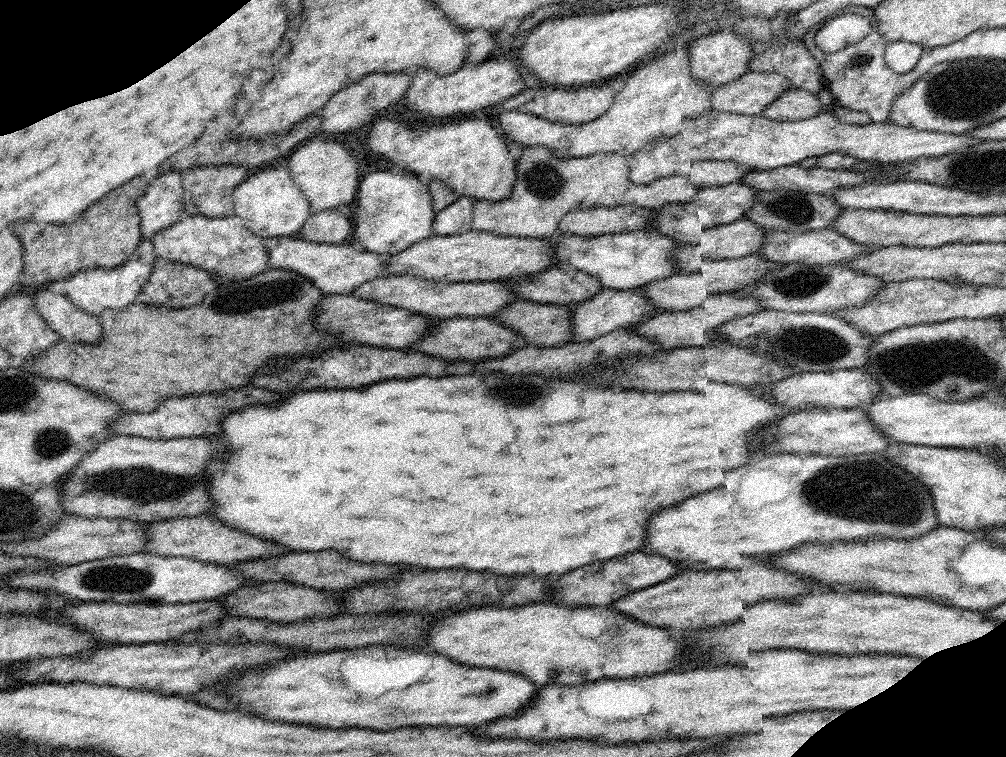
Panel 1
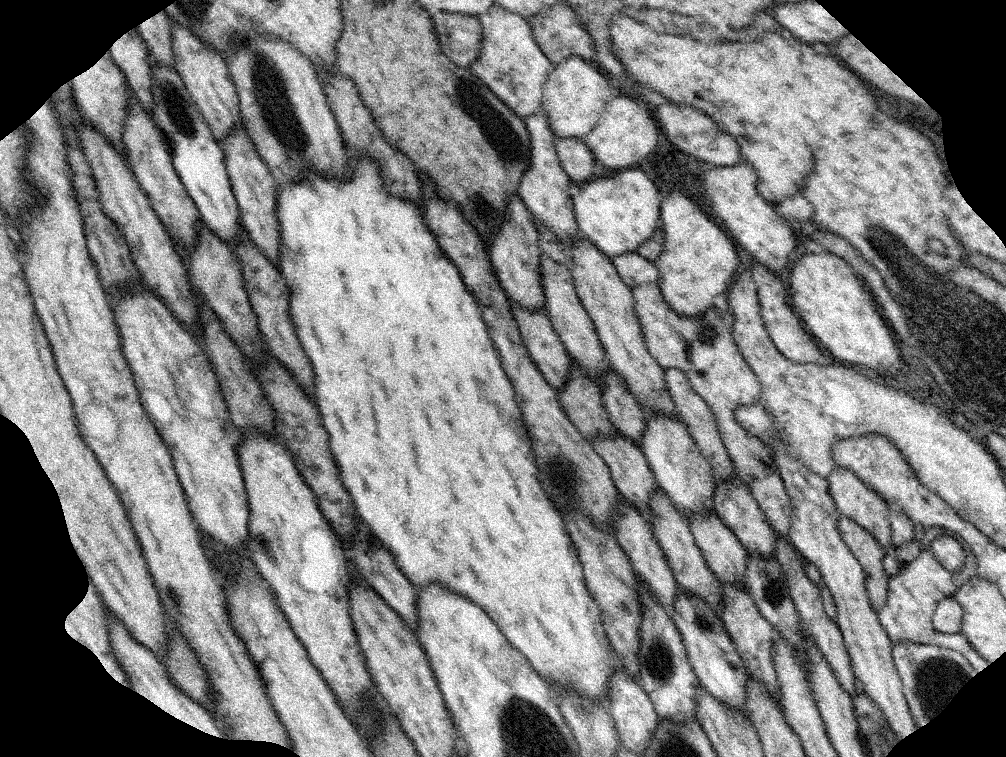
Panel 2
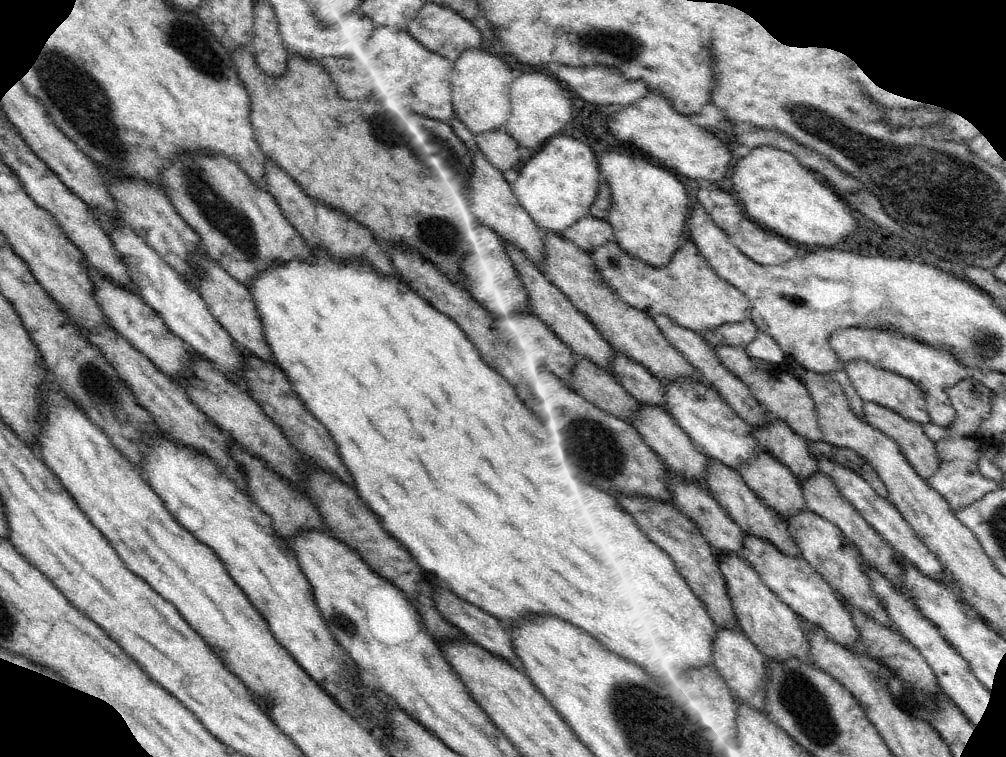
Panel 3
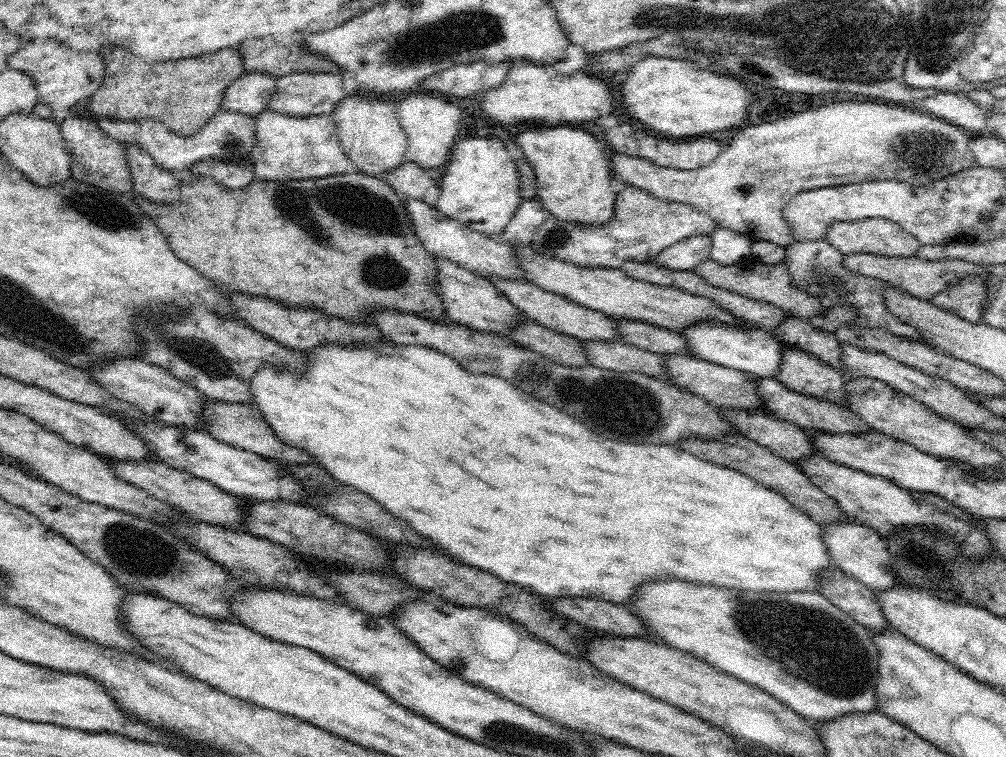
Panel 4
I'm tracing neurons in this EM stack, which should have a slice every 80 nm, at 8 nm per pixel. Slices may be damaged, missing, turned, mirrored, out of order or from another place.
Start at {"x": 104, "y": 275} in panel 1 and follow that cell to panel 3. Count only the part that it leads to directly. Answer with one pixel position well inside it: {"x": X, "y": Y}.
{"x": 301, "y": 32}

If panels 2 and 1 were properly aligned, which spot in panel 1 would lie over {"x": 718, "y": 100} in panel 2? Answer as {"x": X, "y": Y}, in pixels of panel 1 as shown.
{"x": 335, "y": 77}

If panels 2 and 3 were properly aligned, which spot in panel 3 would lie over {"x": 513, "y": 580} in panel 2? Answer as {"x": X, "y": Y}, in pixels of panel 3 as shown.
{"x": 578, "y": 572}

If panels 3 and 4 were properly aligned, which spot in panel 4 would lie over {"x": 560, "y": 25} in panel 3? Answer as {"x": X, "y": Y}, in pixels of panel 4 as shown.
{"x": 413, "y": 36}

